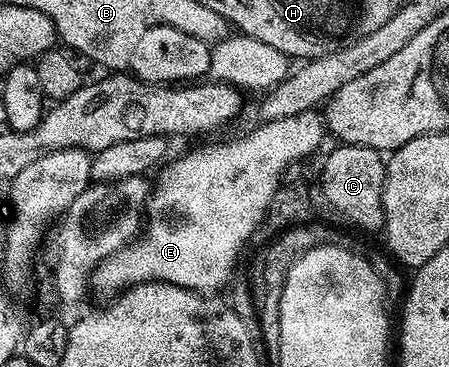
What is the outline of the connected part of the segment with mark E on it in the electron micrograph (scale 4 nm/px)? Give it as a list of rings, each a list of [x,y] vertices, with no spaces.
[[[317,110],[267,120],[260,125],[255,131],[250,131],[231,143],[202,147],[179,159],[171,158],[157,172],[158,184],[155,182],[150,192],[144,234],[100,261],[94,270],[94,276],[90,278],[90,287],[106,295],[102,297],[113,297],[127,287],[135,287],[137,283],[171,283],[199,293],[214,293],[219,290],[217,287],[225,288],[238,267],[238,254],[241,253],[242,246],[249,241],[254,230],[259,230],[274,194],[283,186],[282,174],[285,169],[293,162],[309,160],[323,146],[322,138],[327,138],[328,135],[323,116]]]

